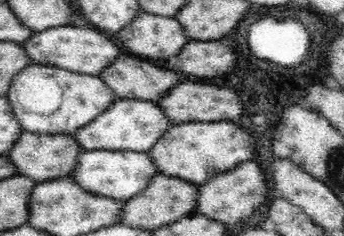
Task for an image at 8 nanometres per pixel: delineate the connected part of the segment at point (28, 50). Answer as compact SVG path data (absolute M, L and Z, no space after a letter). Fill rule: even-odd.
M69 24L35 32L34 36L31 36L22 47L25 54L31 58L32 64L54 66L55 68L91 76L98 76L99 73L103 73L103 69L111 67L111 63L121 53L114 37L105 34L104 31L80 28Z

